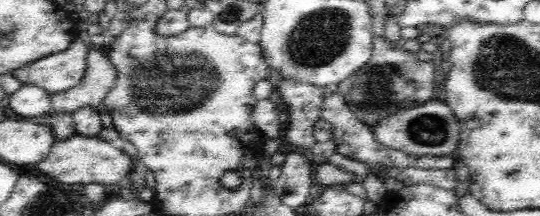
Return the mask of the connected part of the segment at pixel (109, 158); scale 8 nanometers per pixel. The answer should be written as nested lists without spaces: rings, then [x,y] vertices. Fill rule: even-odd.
[[[75,133],[65,142],[57,142],[47,160],[37,164],[37,169],[56,178],[59,182],[73,183],[100,183],[123,184],[123,179],[131,177],[131,171],[135,169],[135,161],[125,151],[113,147],[106,139],[100,136],[93,139]]]

